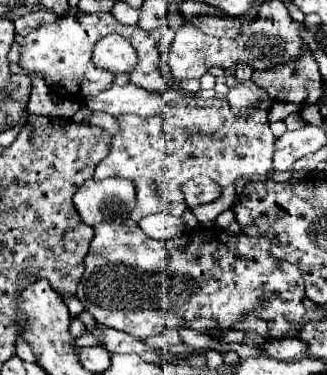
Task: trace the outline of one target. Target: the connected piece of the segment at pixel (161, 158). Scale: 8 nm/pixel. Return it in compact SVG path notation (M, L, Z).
M213 99L213 105L191 107L173 105L163 115L117 117L121 133L111 137L111 153L95 167L97 179L125 177L137 187L137 205L131 219L141 221L153 213L183 215L187 209L181 197L181 185L195 175L207 175L217 185L233 185L241 175L267 175L273 157L273 133L267 123L267 111L273 101L261 101L255 113L237 117L225 99Z

